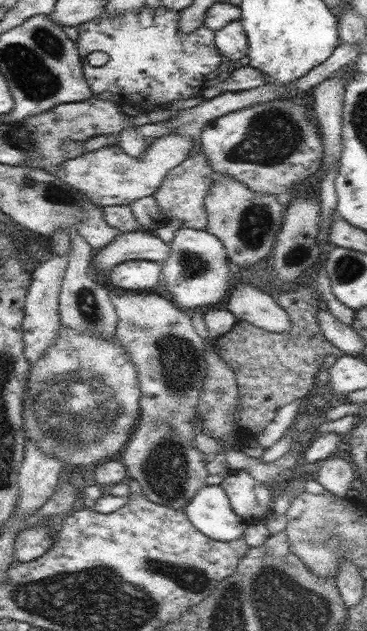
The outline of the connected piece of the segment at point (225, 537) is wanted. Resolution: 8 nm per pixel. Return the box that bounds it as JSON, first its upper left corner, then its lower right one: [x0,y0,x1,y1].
[184,485,249,542]

